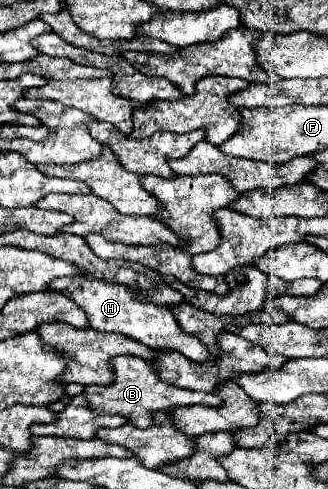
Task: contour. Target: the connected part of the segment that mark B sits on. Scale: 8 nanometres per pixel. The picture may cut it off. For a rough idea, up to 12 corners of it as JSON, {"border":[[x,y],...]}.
{"border":[[112,359],[116,381],[88,385],[98,413],[120,413],[136,427],[156,411],[204,405],[218,395],[182,389],[158,377],[152,361]]}

